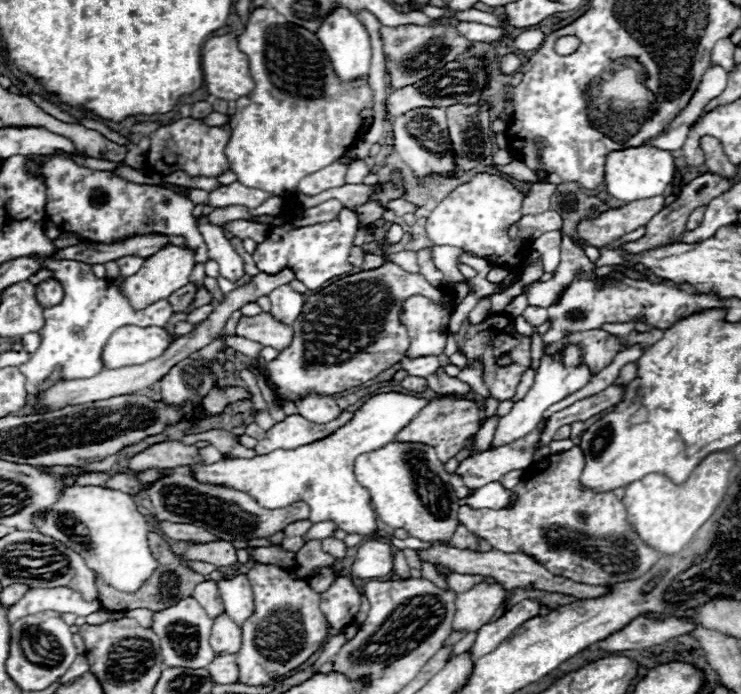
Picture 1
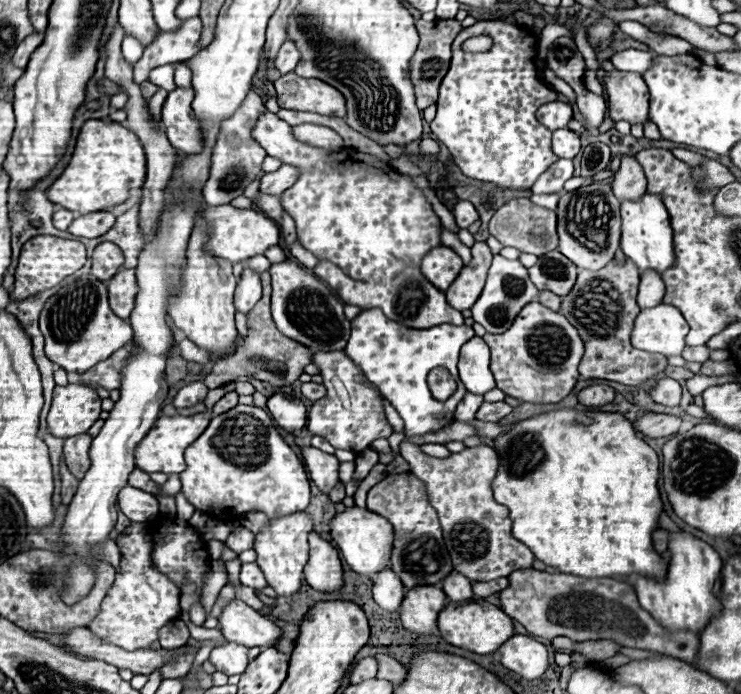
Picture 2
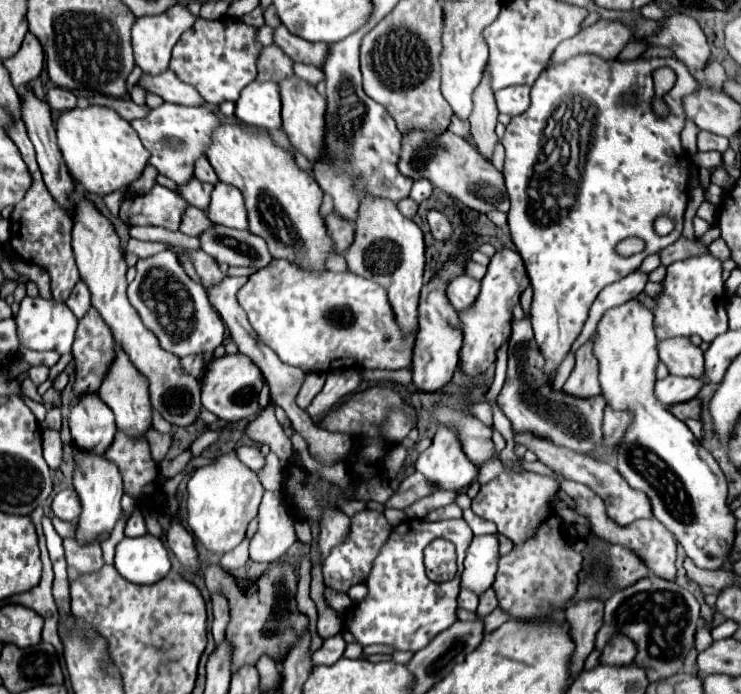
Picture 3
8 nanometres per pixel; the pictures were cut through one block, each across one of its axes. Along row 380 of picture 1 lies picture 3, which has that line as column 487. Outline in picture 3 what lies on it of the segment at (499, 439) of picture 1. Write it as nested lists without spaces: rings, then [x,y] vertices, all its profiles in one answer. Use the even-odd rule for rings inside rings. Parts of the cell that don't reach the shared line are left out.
[[[474,536],[472,544],[466,550],[462,586],[470,588],[476,594],[482,594],[492,586],[496,568],[498,568],[498,536]]]

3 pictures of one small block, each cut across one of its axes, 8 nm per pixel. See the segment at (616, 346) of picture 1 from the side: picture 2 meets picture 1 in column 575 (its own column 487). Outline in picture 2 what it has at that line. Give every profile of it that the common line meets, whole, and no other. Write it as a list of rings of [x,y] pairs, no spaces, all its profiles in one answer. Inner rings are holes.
[[[540,302],[524,306],[504,334],[486,334],[484,340],[492,350],[490,370],[494,372],[496,386],[506,396],[532,404],[556,404],[572,392],[580,378],[578,364],[584,354],[584,342],[560,312],[552,312]]]

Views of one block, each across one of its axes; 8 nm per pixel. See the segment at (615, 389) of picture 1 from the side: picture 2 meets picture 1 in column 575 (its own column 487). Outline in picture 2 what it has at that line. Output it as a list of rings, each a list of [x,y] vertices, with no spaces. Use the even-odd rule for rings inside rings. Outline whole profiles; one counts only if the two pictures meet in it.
[[[484,402],[484,406],[480,406],[478,414],[476,414],[476,420],[482,420],[482,422],[498,422],[502,420],[504,416],[508,416],[514,408],[506,402]]]

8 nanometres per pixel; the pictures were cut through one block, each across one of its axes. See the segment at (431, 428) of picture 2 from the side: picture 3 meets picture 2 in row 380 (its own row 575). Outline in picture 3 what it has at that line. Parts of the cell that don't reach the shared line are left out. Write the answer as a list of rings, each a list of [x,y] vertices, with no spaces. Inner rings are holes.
[[[408,518],[394,528],[390,540],[384,544],[380,556],[374,560],[372,572],[366,580],[368,596],[354,604],[354,620],[350,632],[362,646],[368,644],[392,644],[398,650],[418,652],[428,646],[442,630],[456,622],[456,598],[460,592],[460,572],[464,562],[464,552],[472,542],[472,530],[460,520],[440,520],[426,522],[422,518]],[[434,538],[446,538],[456,546],[458,552],[458,574],[448,582],[432,582],[426,578],[422,550]]]

